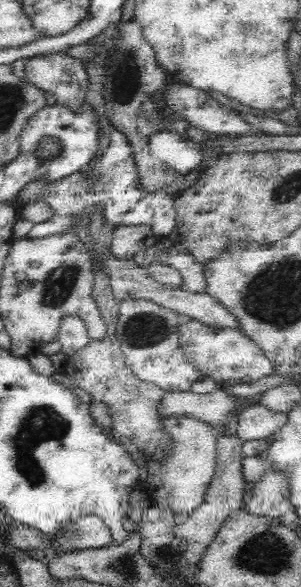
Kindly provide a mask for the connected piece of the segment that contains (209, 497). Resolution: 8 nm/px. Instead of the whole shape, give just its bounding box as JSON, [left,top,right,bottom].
[173,434,245,567]

